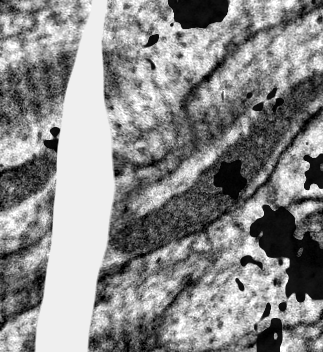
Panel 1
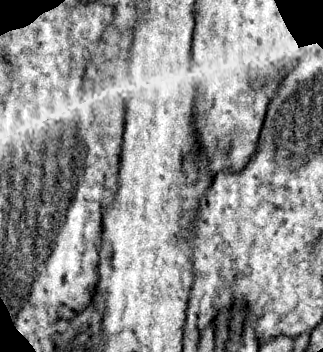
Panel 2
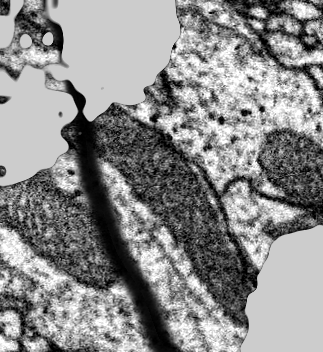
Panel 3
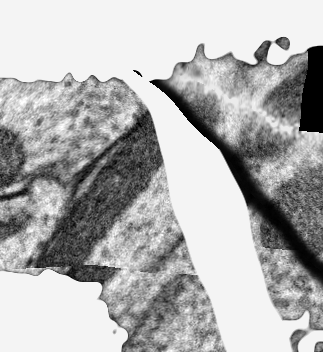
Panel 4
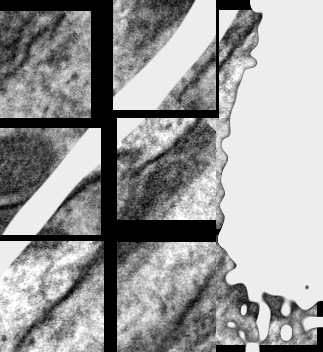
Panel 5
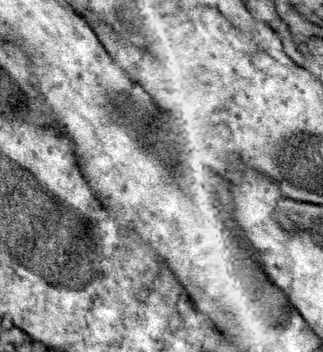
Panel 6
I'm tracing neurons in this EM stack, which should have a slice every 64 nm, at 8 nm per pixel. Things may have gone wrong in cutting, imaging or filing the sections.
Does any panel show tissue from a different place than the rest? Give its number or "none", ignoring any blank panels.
none

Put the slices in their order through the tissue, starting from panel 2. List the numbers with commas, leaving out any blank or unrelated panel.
2, 5, 6, 4, 3, 1

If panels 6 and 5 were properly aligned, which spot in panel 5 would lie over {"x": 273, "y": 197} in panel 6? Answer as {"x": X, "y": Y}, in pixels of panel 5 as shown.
{"x": 63, "y": 218}

